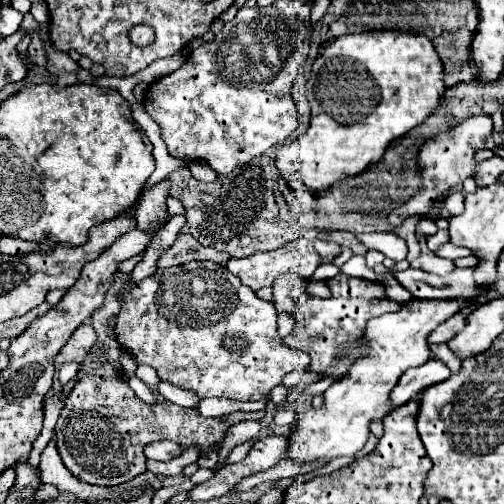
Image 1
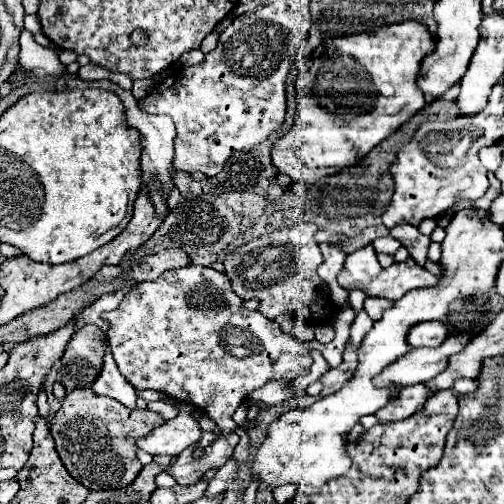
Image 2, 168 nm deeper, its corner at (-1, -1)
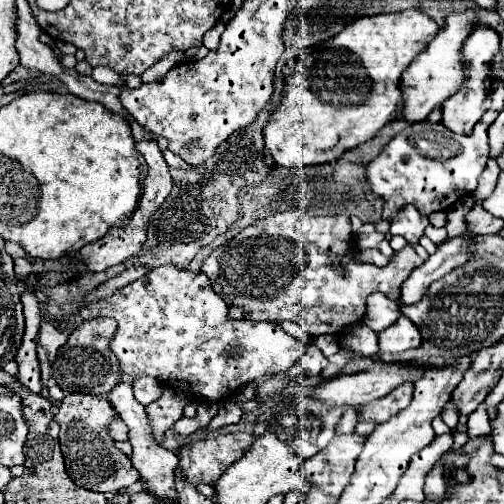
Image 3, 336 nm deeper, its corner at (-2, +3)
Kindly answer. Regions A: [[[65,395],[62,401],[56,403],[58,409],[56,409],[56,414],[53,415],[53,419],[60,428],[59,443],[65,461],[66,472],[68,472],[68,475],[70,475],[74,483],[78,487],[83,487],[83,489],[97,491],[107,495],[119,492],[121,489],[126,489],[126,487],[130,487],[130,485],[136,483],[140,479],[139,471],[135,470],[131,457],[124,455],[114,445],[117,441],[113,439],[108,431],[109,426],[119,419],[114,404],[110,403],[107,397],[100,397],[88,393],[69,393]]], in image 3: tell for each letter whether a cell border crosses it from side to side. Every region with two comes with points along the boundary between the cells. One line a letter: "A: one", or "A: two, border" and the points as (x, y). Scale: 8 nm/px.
A: one

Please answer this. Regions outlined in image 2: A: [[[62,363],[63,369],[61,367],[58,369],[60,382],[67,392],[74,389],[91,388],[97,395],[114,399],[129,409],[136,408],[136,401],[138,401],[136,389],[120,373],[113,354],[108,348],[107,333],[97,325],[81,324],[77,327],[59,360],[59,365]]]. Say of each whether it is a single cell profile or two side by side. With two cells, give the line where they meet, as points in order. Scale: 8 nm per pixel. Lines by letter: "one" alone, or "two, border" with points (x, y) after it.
A: two, border (108, 348), (103, 355), (103, 365), (100, 372), (91, 384), (91, 387)

